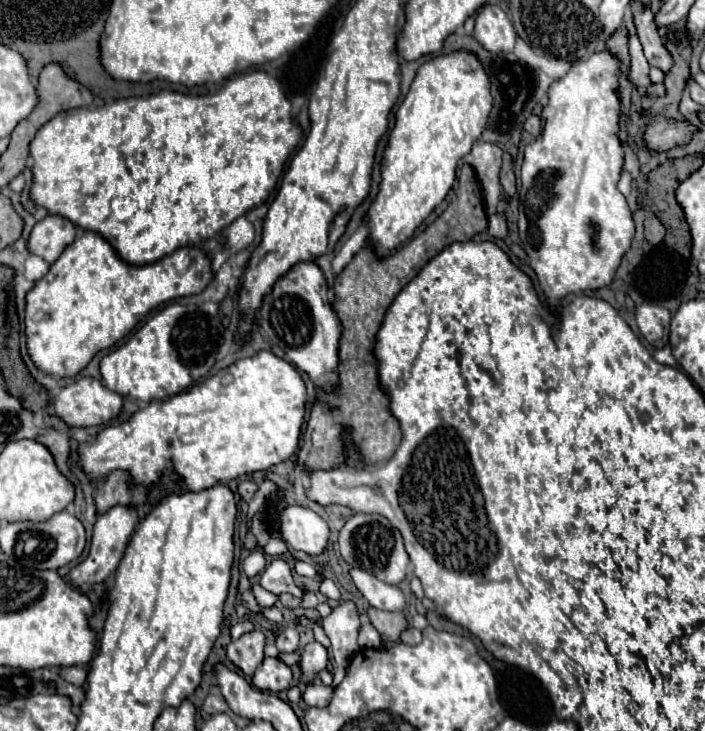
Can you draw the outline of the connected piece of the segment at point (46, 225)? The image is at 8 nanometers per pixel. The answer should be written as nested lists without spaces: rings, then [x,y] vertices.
[[[47,216],[35,224],[27,240],[27,250],[31,256],[39,256],[45,262],[55,262],[59,254],[73,242],[75,224],[61,216]]]

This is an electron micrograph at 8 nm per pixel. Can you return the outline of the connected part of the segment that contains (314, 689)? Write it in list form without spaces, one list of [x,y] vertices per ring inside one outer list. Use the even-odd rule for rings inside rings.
[[[309,682],[309,686],[303,692],[303,700],[307,706],[315,706],[315,708],[323,708],[331,702],[333,698],[333,686],[325,686],[325,684],[317,684],[317,682]]]

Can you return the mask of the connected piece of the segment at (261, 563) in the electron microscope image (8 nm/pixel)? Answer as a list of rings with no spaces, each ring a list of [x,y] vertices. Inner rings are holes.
[[[262,549],[252,551],[242,562],[242,568],[249,577],[255,577],[265,569],[266,560]]]

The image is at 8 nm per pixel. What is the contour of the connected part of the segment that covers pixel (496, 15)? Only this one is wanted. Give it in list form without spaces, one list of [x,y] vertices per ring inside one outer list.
[[[483,6],[477,12],[473,36],[491,52],[511,52],[517,38],[507,14],[499,6]]]

